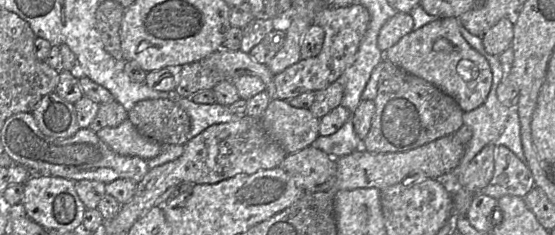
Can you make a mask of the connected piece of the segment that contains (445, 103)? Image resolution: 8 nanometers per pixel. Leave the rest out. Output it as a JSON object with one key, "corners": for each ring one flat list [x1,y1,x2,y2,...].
{"corners":[[383,58,375,99,375,113,363,148,371,153,407,152,441,137,453,135,464,123,459,104,432,83]]}

